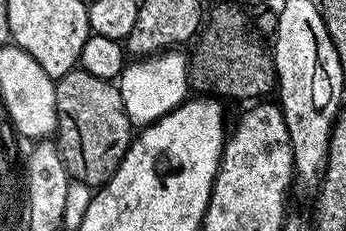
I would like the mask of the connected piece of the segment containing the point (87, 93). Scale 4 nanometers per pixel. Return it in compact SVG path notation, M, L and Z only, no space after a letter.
M74 68L55 82L57 132L55 141L61 159L74 183L100 188L111 180L135 137L133 121L123 108L123 96L116 81L99 80L91 72Z

